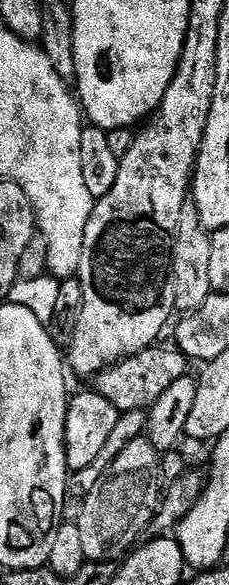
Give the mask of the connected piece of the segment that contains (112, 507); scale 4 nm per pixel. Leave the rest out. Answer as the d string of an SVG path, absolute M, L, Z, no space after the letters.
M143 435L116 455L112 467L103 469L76 522L87 561L121 562L143 540L142 532L145 534L154 522L164 496L162 456Z

